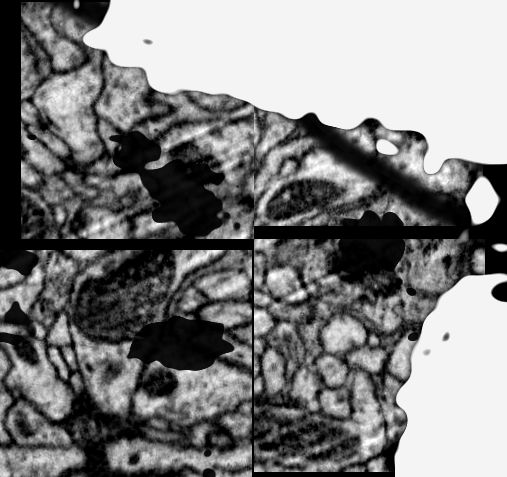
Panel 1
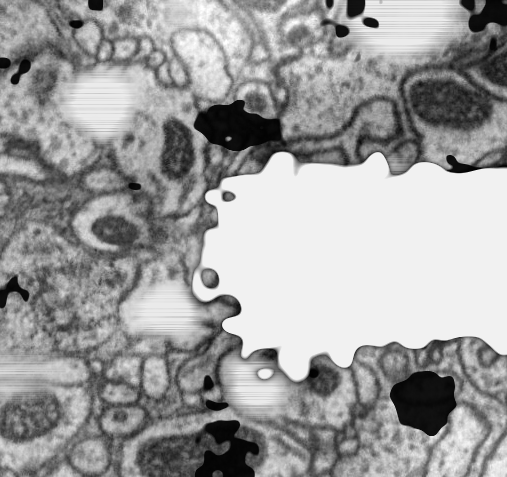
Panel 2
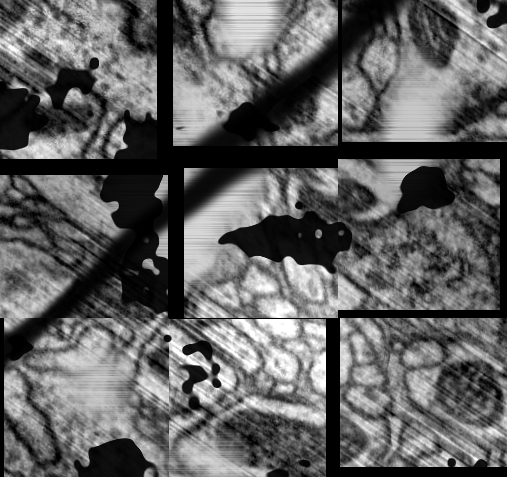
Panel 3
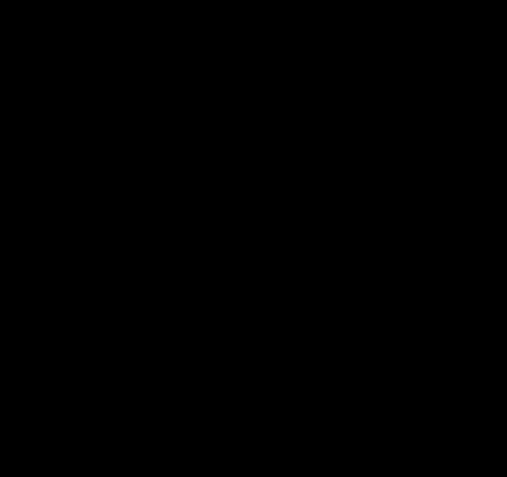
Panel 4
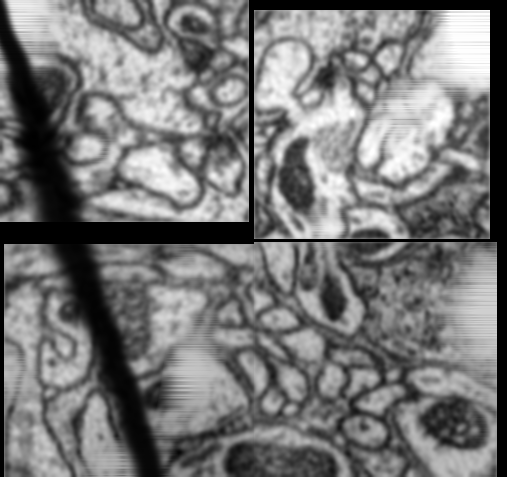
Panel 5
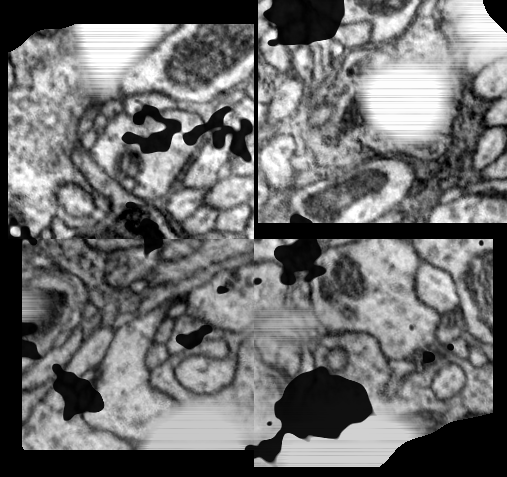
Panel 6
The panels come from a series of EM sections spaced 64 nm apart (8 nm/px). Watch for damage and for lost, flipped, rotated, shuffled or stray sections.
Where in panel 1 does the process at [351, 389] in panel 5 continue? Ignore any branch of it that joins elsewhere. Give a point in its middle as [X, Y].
[342, 332]

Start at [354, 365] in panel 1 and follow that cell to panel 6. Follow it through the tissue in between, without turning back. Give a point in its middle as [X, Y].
[350, 36]

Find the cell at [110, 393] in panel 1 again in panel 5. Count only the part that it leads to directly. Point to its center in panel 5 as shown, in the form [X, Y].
[145, 321]

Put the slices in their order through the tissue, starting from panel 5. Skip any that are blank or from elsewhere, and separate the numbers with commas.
5, 2, 3, 6, 1

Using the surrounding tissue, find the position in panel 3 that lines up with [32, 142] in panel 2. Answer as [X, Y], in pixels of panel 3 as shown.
[452, 98]

